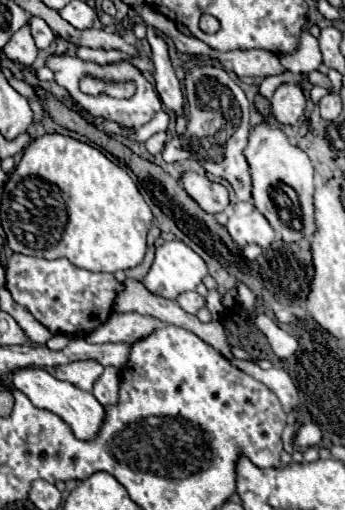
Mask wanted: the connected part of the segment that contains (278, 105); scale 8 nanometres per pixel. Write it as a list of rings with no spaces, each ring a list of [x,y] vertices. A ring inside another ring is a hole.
[[[282,84],[272,100],[272,114],[278,124],[298,124],[300,118],[304,116],[306,108],[306,98],[302,94],[302,88],[298,84]]]

